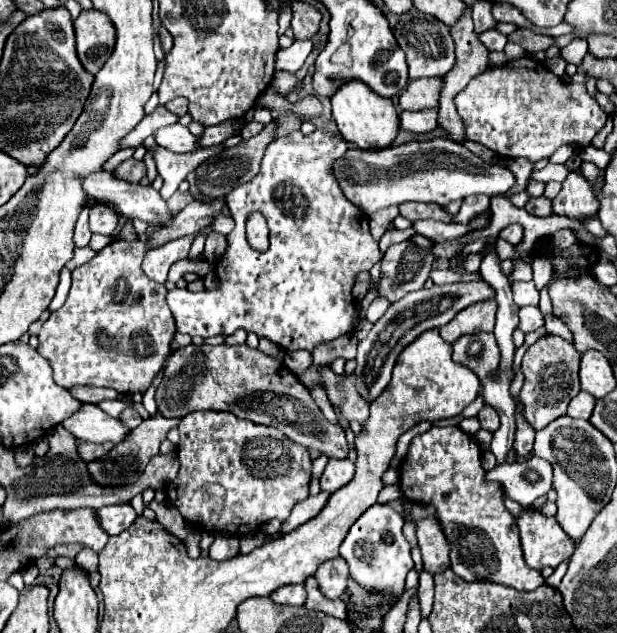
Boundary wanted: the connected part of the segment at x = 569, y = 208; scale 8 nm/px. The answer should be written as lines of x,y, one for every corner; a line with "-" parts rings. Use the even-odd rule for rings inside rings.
571,171
563,181
559,195
553,199
553,213
571,219
583,219
595,215
597,209
599,209
599,201
589,181
579,171

